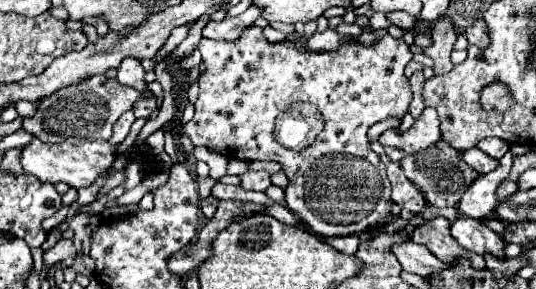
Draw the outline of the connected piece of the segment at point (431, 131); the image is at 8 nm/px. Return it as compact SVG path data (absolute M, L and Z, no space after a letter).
M426 108L408 130L404 130L404 132L400 128L386 130L378 138L378 142L384 146L402 148L402 150L406 150L406 154L414 154L414 152L428 148L440 140L440 128L438 126L440 126L440 122L438 122L436 110Z

